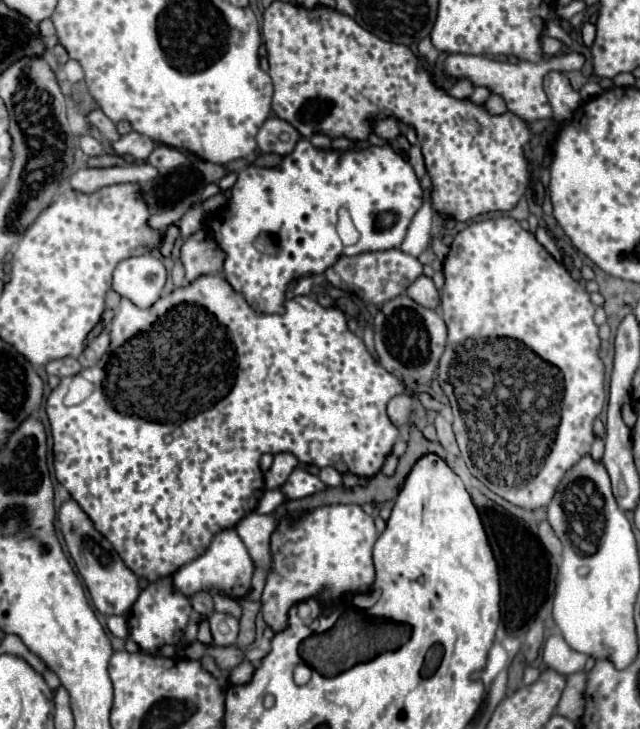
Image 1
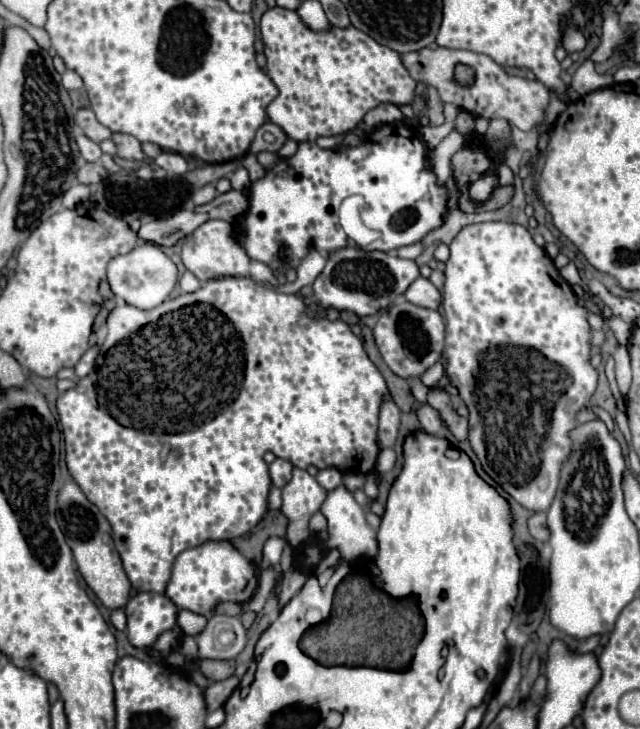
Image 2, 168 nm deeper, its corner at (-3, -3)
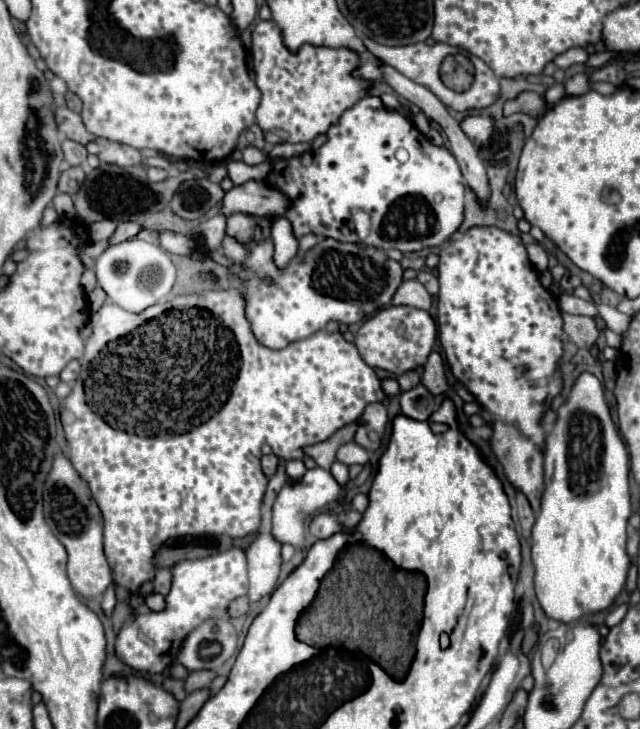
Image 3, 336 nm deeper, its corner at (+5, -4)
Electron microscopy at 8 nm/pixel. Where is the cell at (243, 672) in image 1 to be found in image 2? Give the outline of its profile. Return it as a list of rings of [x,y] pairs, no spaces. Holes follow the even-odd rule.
[[[231,676],[227,680],[221,680],[221,682],[213,682],[211,686],[205,688],[205,706],[207,706],[207,712],[213,712],[217,708],[221,708],[225,704],[225,700],[231,696],[231,692],[237,688],[239,684],[239,678]]]

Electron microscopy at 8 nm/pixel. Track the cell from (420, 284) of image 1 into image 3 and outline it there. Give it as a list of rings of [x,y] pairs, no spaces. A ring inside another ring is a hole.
[[[417,279],[403,281],[397,293],[393,295],[393,305],[409,305],[409,307],[427,311],[431,303],[433,303],[433,297],[427,293],[427,289]]]

